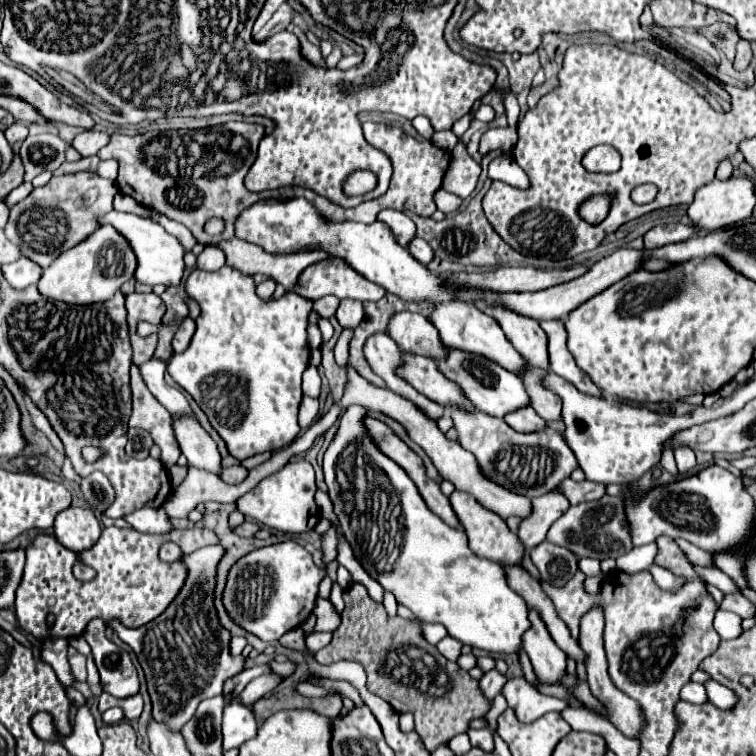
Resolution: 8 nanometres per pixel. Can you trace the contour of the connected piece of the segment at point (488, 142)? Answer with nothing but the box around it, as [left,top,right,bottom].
[480,127,518,155]

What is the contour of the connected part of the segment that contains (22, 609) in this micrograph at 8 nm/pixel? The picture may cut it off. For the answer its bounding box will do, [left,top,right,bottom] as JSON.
[16,527,220,639]

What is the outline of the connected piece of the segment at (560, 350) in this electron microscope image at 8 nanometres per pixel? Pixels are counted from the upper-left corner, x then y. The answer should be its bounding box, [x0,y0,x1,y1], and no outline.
[540,319,602,395]

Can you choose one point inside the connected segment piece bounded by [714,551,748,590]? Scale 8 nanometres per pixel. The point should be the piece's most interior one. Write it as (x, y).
(733, 565)

